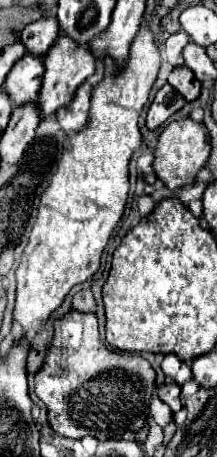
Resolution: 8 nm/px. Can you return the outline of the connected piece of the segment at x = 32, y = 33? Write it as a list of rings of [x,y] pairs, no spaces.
[[[43,16],[23,28],[21,40],[23,40],[27,52],[31,52],[35,56],[45,56],[47,50],[51,48],[51,44],[57,40],[57,36],[59,36],[57,18]]]

